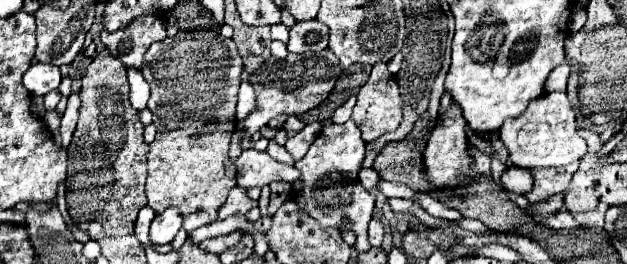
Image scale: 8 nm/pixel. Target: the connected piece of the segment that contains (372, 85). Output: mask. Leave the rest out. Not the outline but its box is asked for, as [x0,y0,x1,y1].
[352,62,402,142]

